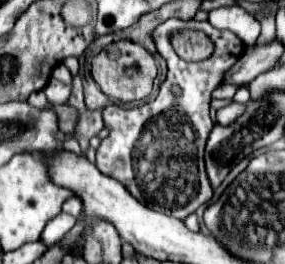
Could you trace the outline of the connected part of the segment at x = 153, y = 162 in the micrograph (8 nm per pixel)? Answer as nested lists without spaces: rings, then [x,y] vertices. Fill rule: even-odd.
[[[169,18],[159,24],[151,32],[151,38],[157,52],[167,62],[167,78],[161,84],[159,96],[143,106],[125,110],[117,104],[109,104],[103,108],[103,124],[109,130],[109,136],[103,138],[97,148],[97,168],[103,174],[119,180],[145,206],[185,220],[213,196],[213,188],[209,184],[209,178],[205,176],[203,160],[207,136],[213,128],[213,122],[209,118],[209,102],[213,90],[221,84],[221,76],[225,76],[225,72],[245,52],[245,44],[233,32],[217,30],[209,22],[179,18]],[[173,30],[207,32],[207,36],[215,42],[213,56],[203,62],[181,60],[169,42],[169,34]],[[173,86],[181,90],[179,96],[173,94]]]

